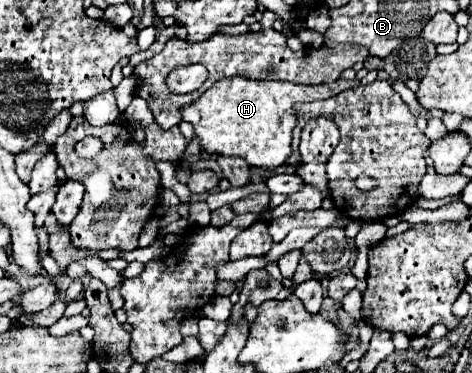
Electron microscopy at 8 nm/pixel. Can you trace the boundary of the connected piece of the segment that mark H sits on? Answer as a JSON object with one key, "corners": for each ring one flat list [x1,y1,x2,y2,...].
{"corners":[[228,77,216,81,196,101,184,105,180,113,182,121,192,123,194,135,200,137,200,147,208,155,234,155,244,159,248,165,274,169,276,165,284,165,292,153,290,141,292,129,296,125,292,109,294,103,328,99,356,85,356,79,338,79,326,85,294,85,282,81,252,81,246,77]]}

